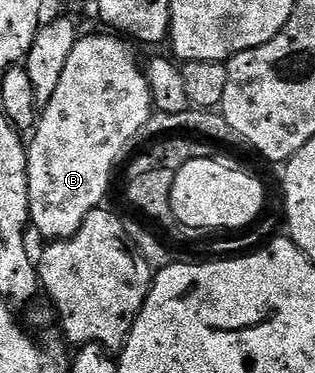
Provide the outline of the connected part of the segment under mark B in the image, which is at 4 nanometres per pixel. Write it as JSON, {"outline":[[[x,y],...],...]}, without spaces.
{"outline":[[[112,32],[109,33],[93,33],[90,37],[78,36],[75,48],[71,50],[71,55],[67,58],[67,63],[63,67],[63,76],[59,79],[55,95],[51,95],[49,102],[40,110],[39,120],[31,133],[33,138],[28,138],[27,141],[29,150],[29,166],[27,167],[27,175],[29,176],[29,220],[32,228],[34,230],[37,228],[45,236],[45,239],[64,239],[75,235],[75,231],[79,231],[79,227],[83,227],[83,219],[87,219],[87,215],[91,215],[93,209],[102,208],[104,201],[101,200],[109,193],[109,180],[113,177],[113,168],[116,167],[121,152],[132,143],[133,136],[148,123],[149,116],[154,116],[155,113],[153,91],[147,81],[142,62],[140,60],[137,62],[137,53],[132,49],[134,46],[128,40],[122,39]]]}

